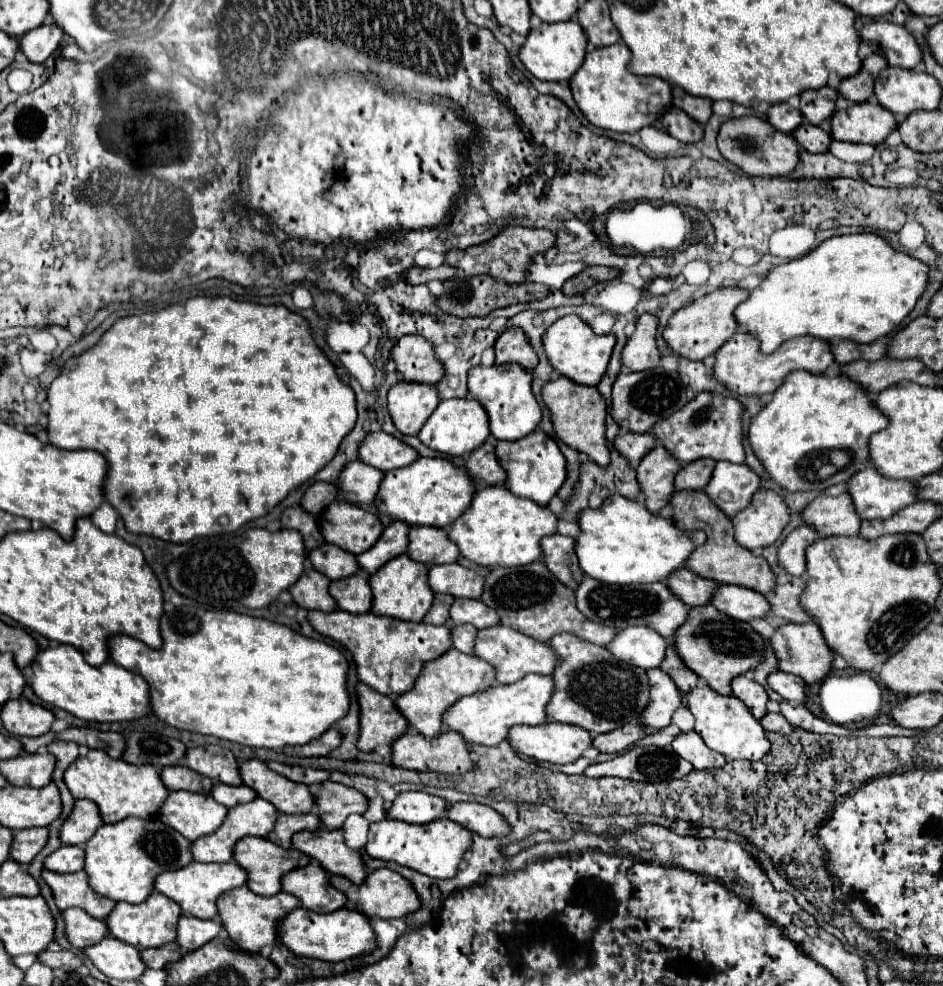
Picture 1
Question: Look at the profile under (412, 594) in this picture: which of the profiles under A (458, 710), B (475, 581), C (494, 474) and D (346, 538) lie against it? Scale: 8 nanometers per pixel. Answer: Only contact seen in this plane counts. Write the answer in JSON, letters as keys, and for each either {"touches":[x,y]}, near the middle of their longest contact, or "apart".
{"A":"apart","B":{"touches":[427,582]},"C":"apart","D":"apart"}

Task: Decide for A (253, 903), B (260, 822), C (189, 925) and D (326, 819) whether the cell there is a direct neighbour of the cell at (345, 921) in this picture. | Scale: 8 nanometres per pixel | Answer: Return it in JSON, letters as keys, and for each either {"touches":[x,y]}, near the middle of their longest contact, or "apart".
{"A":{"touches":[279,920]},"B":"apart","C":"apart","D":"apart"}

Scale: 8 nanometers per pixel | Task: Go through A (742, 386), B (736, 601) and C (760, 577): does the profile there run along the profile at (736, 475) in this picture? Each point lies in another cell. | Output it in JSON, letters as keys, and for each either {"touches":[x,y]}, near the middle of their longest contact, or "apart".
{"A":"apart","B":"apart","C":{"touches":[715,504]}}

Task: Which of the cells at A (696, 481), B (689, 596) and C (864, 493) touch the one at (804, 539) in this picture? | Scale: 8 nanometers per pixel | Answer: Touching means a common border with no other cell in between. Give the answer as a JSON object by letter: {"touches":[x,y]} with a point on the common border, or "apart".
{"A":"apart","B":"apart","C":"apart"}

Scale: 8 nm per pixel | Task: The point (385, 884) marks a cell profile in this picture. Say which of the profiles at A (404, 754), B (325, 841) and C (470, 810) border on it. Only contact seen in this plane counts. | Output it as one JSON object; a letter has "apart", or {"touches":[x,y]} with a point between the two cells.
{"A":"apart","B":{"touches":[348,878]},"C":"apart"}

